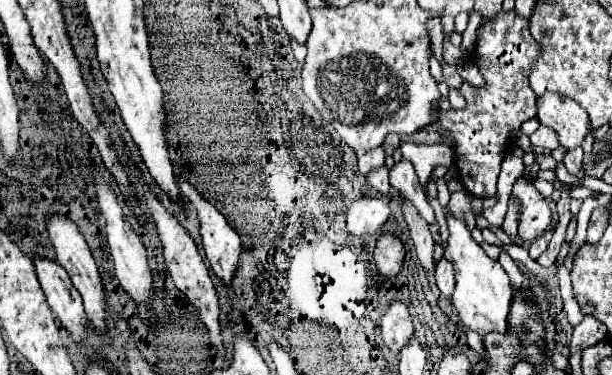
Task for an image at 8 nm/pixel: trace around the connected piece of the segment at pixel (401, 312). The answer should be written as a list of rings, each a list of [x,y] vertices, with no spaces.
[[[392,301],[386,313],[382,315],[382,339],[384,343],[394,351],[400,353],[400,349],[408,343],[408,339],[414,335],[414,323],[410,319],[408,307],[402,301]]]

